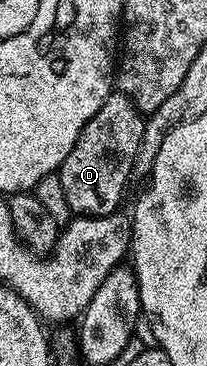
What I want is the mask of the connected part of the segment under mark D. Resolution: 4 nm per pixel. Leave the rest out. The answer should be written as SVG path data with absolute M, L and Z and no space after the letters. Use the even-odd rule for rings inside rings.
M116 90L110 92L109 97L99 106L95 118L83 126L75 146L71 146L71 154L61 164L59 177L61 176L61 194L65 198L65 204L77 216L110 216L122 206L121 199L125 196L125 187L129 179L134 179L133 167L139 154L139 146L143 142L146 117L134 106L131 98Z

